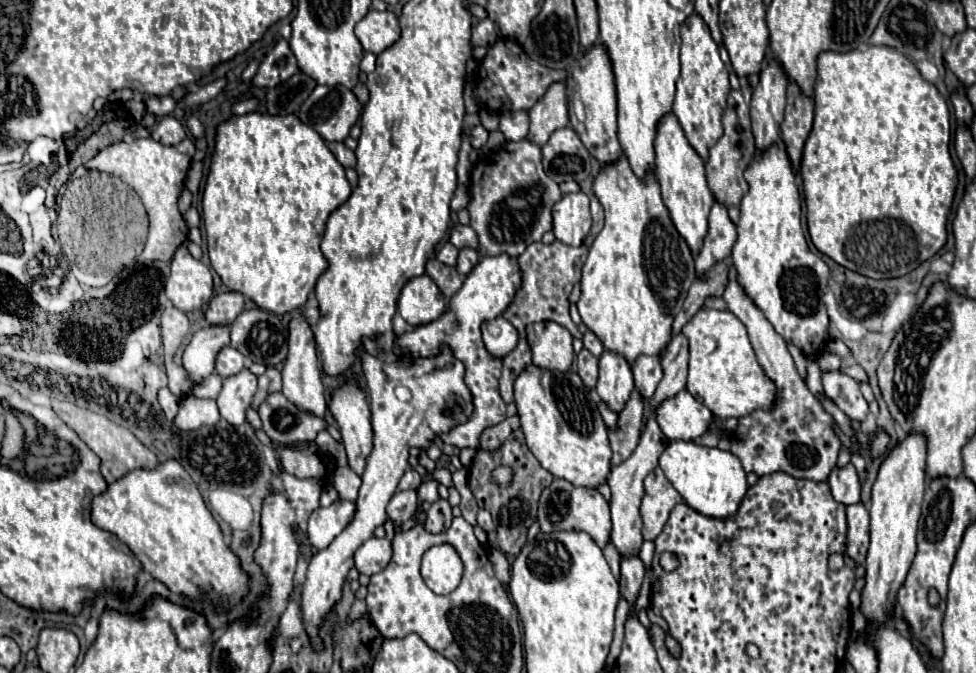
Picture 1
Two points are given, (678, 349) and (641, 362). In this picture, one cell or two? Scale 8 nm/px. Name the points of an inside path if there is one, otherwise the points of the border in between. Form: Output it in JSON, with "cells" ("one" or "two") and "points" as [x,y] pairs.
{"cells":"two","points":[[647,400],[654,396],[658,383],[662,380],[663,369],[661,360],[663,354]]}

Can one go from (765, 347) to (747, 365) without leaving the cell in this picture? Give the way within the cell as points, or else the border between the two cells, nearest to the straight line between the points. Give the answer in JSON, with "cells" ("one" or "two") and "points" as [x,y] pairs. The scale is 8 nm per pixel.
{"cells":"two","points":[[738,319],[746,326],[758,363],[764,368],[766,375],[770,377],[773,384],[776,384],[778,391]]}

